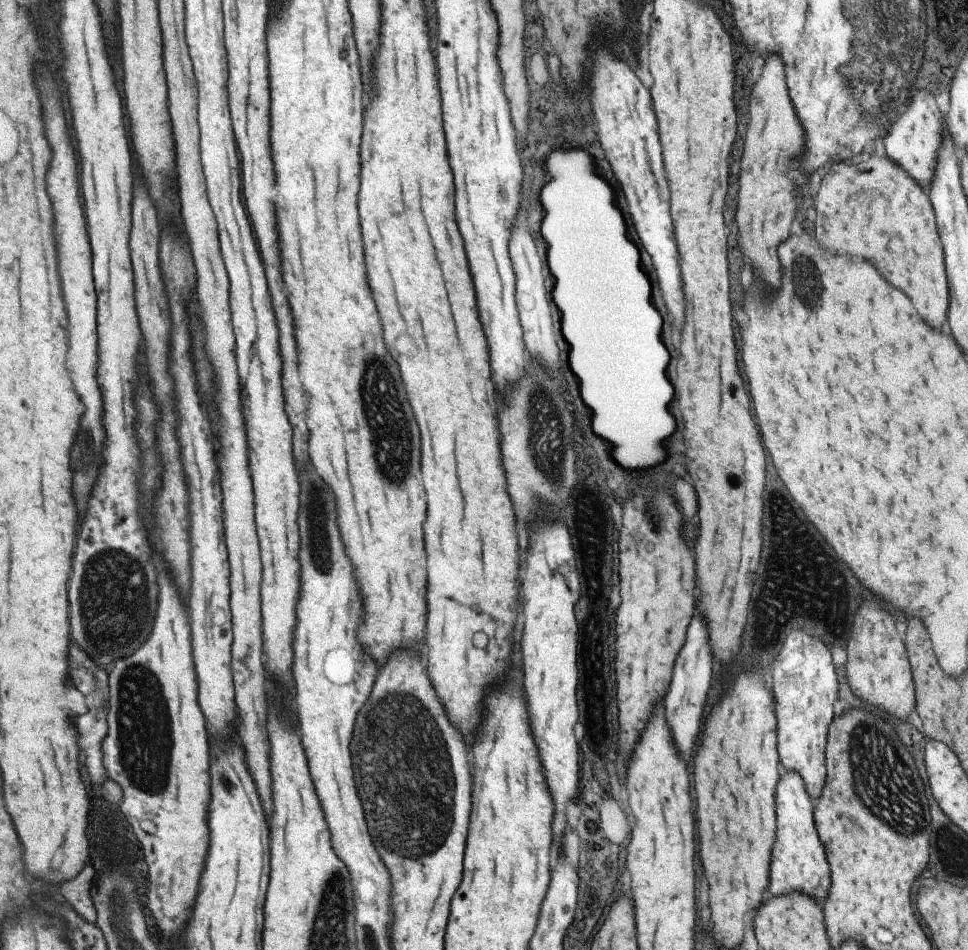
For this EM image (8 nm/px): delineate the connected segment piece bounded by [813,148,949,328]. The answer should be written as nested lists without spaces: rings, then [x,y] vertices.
[[[875,148],[870,149],[864,158],[867,158],[865,166],[861,161],[855,164],[851,161],[832,164],[829,172],[821,178],[819,190],[815,194],[815,240],[821,248],[827,248],[835,254],[859,254],[875,264],[875,268],[879,268],[881,276],[887,278],[889,284],[893,284],[901,292],[907,292],[921,320],[925,320],[925,324],[931,324],[931,328],[939,328],[947,314],[949,296],[943,272],[942,247],[926,190],[887,156],[879,158]]]

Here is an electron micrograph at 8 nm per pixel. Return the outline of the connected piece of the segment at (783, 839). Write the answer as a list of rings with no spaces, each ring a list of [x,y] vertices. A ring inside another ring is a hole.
[[[782,769],[781,772],[783,776],[779,775],[775,786],[775,842],[771,848],[769,862],[769,886],[763,890],[763,896],[767,896],[767,892],[801,892],[821,904],[827,898],[831,880],[825,851],[813,822],[814,805],[809,800],[809,794],[805,792],[801,776],[789,769]]]

